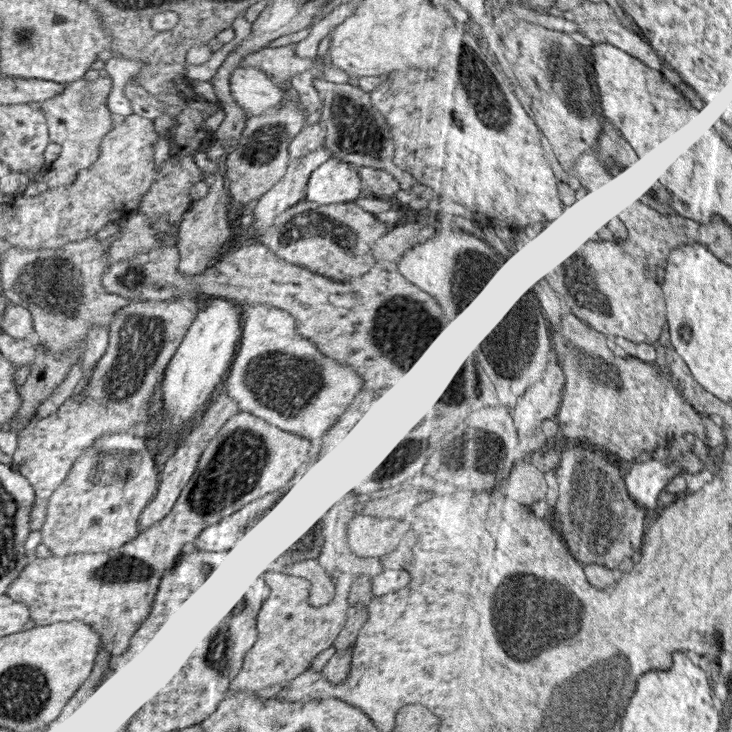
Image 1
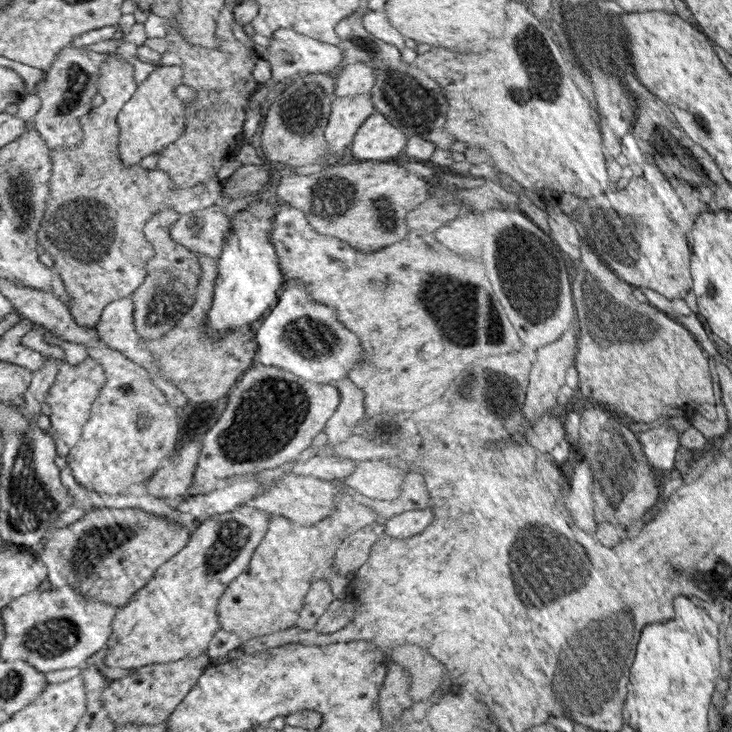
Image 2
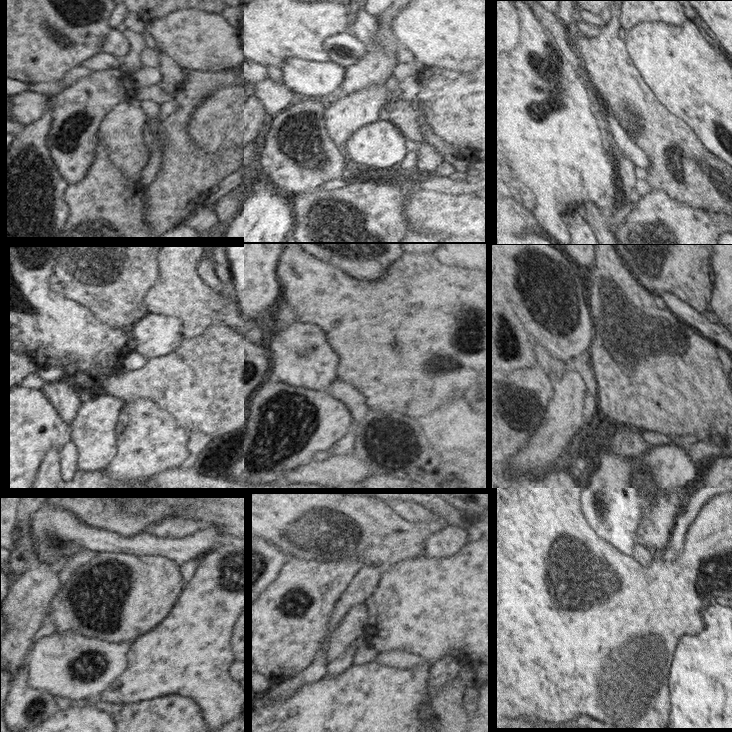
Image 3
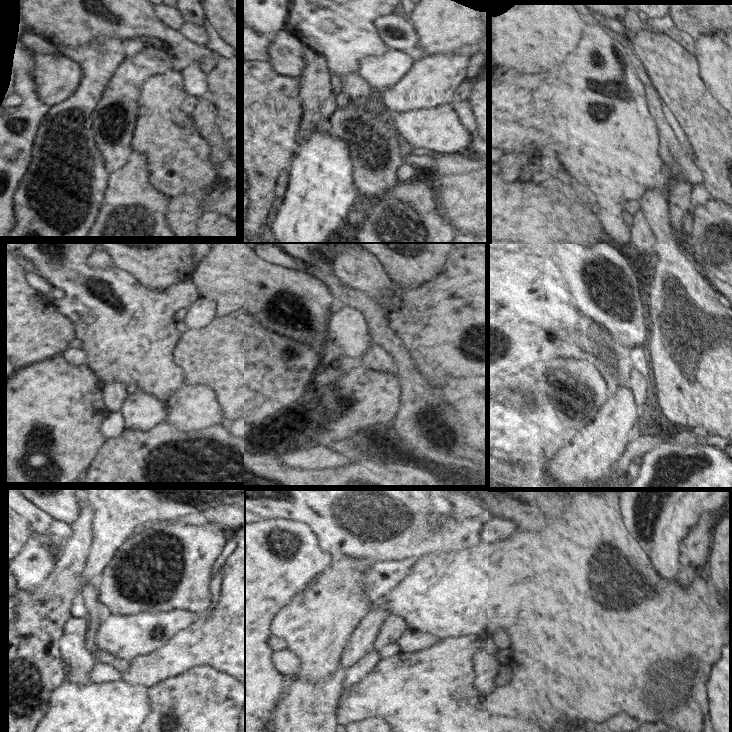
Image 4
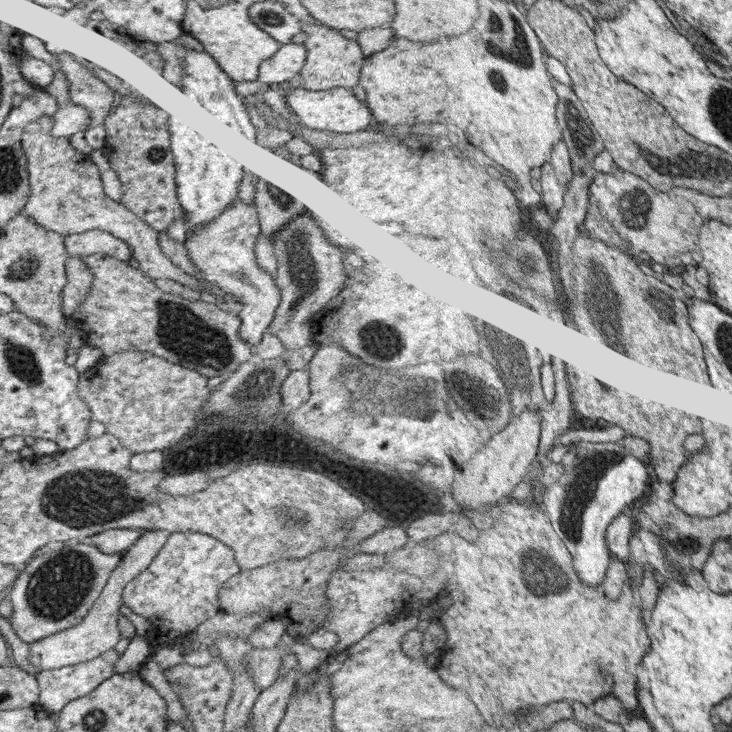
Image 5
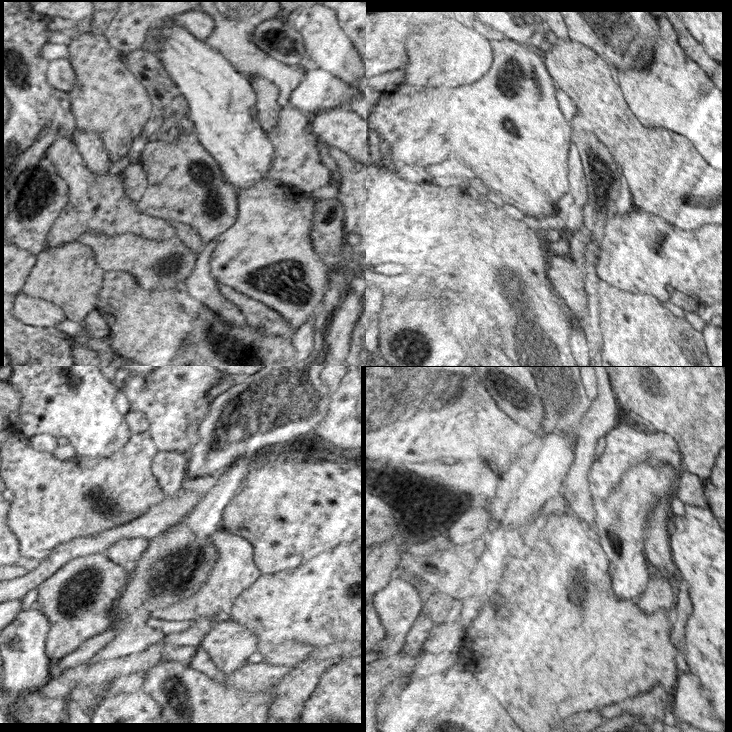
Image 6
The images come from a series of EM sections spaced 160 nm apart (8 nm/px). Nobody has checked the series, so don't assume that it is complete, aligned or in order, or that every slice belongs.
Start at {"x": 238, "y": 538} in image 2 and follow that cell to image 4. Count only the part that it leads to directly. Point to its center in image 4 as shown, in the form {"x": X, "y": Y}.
{"x": 268, "y": 562}

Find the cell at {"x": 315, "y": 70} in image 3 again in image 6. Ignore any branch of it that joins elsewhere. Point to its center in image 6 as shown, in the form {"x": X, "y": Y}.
{"x": 321, "y": 91}

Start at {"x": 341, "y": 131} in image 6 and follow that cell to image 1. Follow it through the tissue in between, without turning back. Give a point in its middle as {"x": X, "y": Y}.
{"x": 333, "y": 183}

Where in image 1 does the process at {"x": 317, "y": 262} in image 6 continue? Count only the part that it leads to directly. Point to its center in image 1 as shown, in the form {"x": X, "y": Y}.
{"x": 276, "y": 374}

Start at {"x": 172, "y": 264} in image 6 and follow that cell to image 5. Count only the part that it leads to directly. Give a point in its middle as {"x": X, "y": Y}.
{"x": 89, "y": 243}

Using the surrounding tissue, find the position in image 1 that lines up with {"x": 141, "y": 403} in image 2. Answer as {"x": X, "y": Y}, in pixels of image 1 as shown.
{"x": 116, "y": 459}

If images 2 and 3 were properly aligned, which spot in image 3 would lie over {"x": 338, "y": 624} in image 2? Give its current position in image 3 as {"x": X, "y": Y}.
{"x": 364, "y": 646}

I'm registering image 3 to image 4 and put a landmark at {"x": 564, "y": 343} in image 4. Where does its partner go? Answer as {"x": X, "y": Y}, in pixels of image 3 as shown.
{"x": 515, "y": 356}

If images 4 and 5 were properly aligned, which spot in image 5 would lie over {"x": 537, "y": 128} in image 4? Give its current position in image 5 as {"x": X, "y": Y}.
{"x": 431, "y": 94}

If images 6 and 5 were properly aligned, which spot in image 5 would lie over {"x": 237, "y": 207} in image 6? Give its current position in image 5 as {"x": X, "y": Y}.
{"x": 201, "y": 201}

